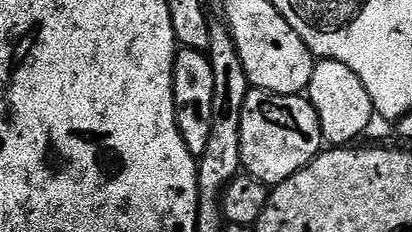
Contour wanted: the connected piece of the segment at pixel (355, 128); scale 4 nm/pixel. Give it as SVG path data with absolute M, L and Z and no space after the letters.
M318 60L313 66L313 74L307 90L309 102L319 115L322 138L333 147L349 147L356 137L361 137L369 129L369 124L375 121L373 100L367 95L367 87L351 71L351 67L343 67L338 61Z

